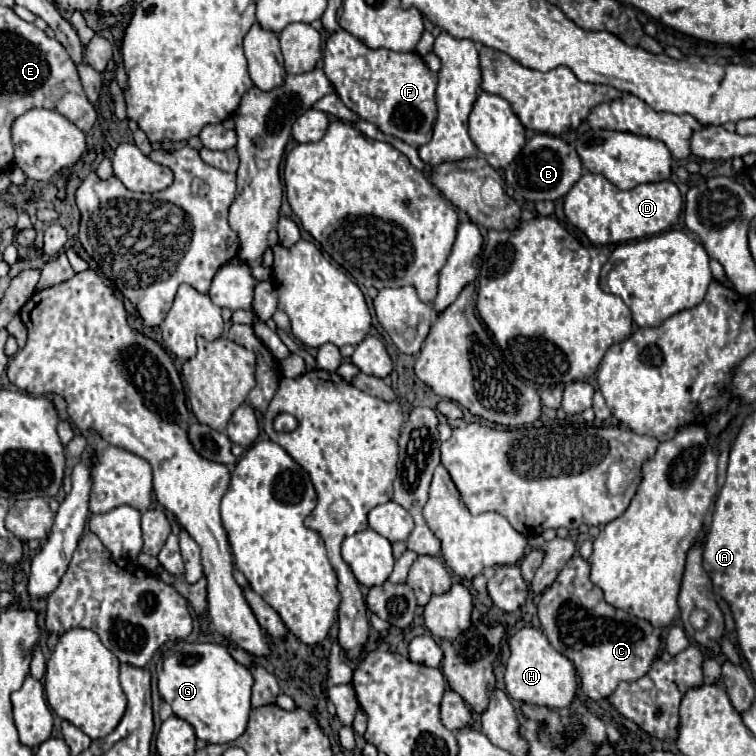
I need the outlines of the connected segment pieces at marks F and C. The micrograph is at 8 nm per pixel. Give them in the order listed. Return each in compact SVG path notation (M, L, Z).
M340 29L326 39L324 73L344 105L364 121L374 123L382 133L394 135L412 147L426 145L432 139L438 75L424 65L418 53L370 49L364 41Z
M578 553L564 565L562 573L556 577L556 581L550 585L550 589L542 593L542 597L538 601L538 619L542 623L542 629L544 629L550 645L574 663L574 667L580 675L582 691L590 699L608 697L618 687L620 681L636 681L636 679L644 677L650 671L654 659L658 659L658 655L660 655L662 645L660 645L660 635L656 633L656 629L646 619L638 619L626 611L616 609L610 603L606 603L604 593L590 581L590 563L586 559L582 559Z

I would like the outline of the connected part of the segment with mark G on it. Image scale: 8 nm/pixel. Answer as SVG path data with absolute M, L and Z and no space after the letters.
M178 641L162 653L156 671L160 697L172 707L176 717L194 727L198 739L206 743L230 743L244 733L250 713L252 675L228 655L224 645Z

